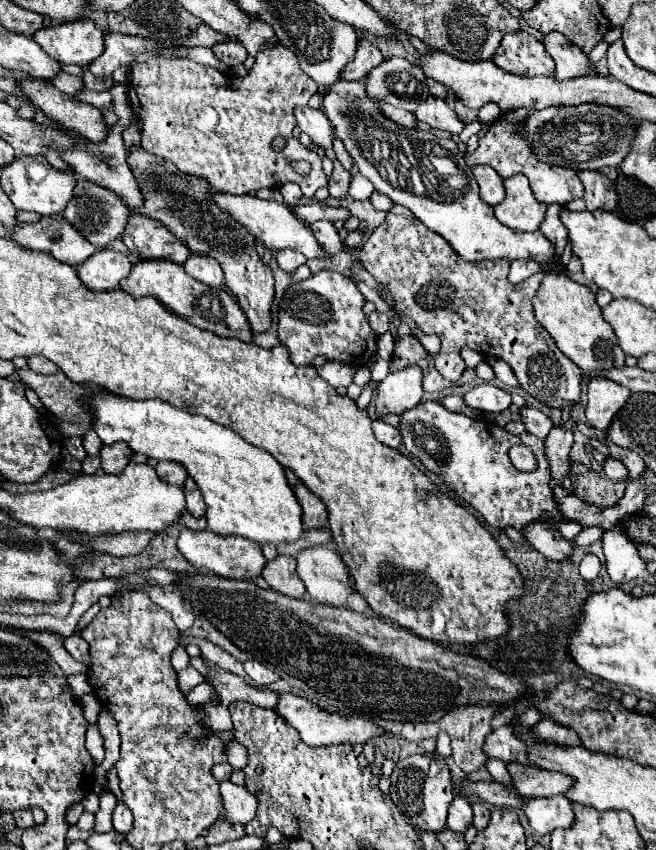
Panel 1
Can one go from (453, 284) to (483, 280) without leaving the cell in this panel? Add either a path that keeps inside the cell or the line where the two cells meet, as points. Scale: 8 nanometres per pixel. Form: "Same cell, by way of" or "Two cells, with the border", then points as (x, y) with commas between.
Same cell, by way of (469, 286)

